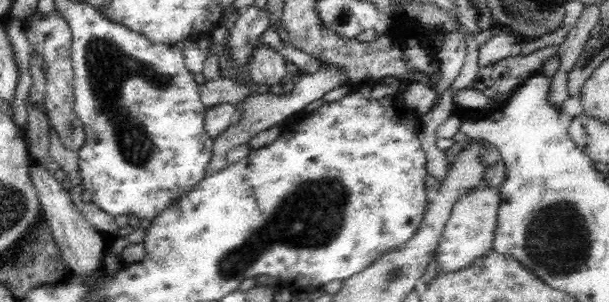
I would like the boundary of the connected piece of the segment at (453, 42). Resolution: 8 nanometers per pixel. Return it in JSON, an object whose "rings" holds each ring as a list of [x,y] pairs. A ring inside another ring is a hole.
{"rings":[[[457,28],[454,32],[448,33],[448,46],[440,50],[440,58],[437,58],[441,76],[434,87],[436,100],[434,100],[433,108],[438,106],[442,92],[449,88],[459,75],[464,61],[468,58],[465,33],[460,31],[461,28]]]}

